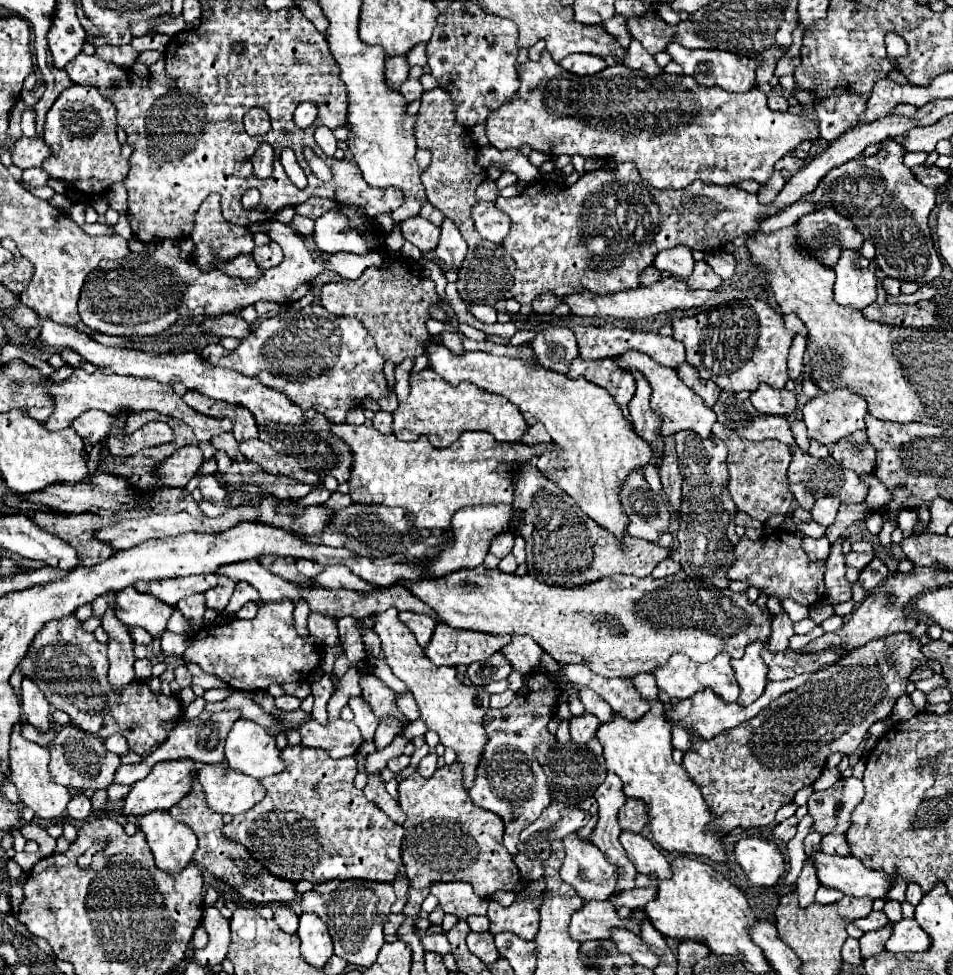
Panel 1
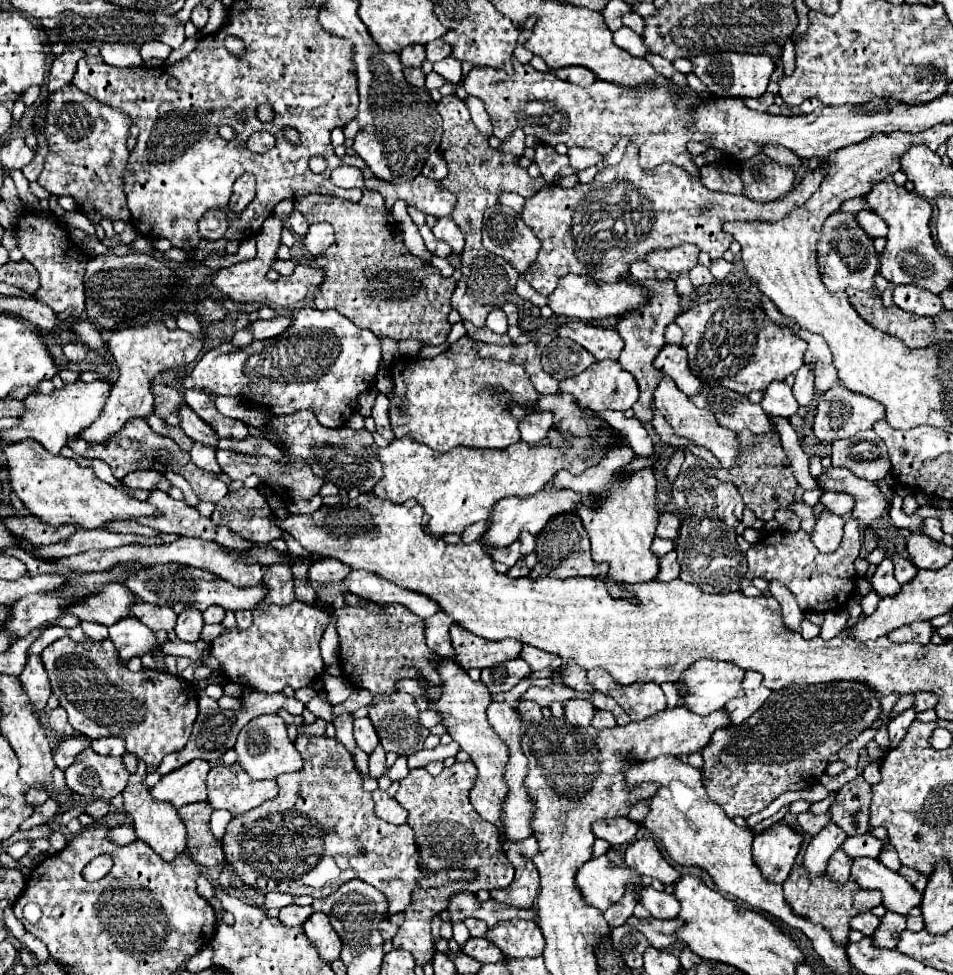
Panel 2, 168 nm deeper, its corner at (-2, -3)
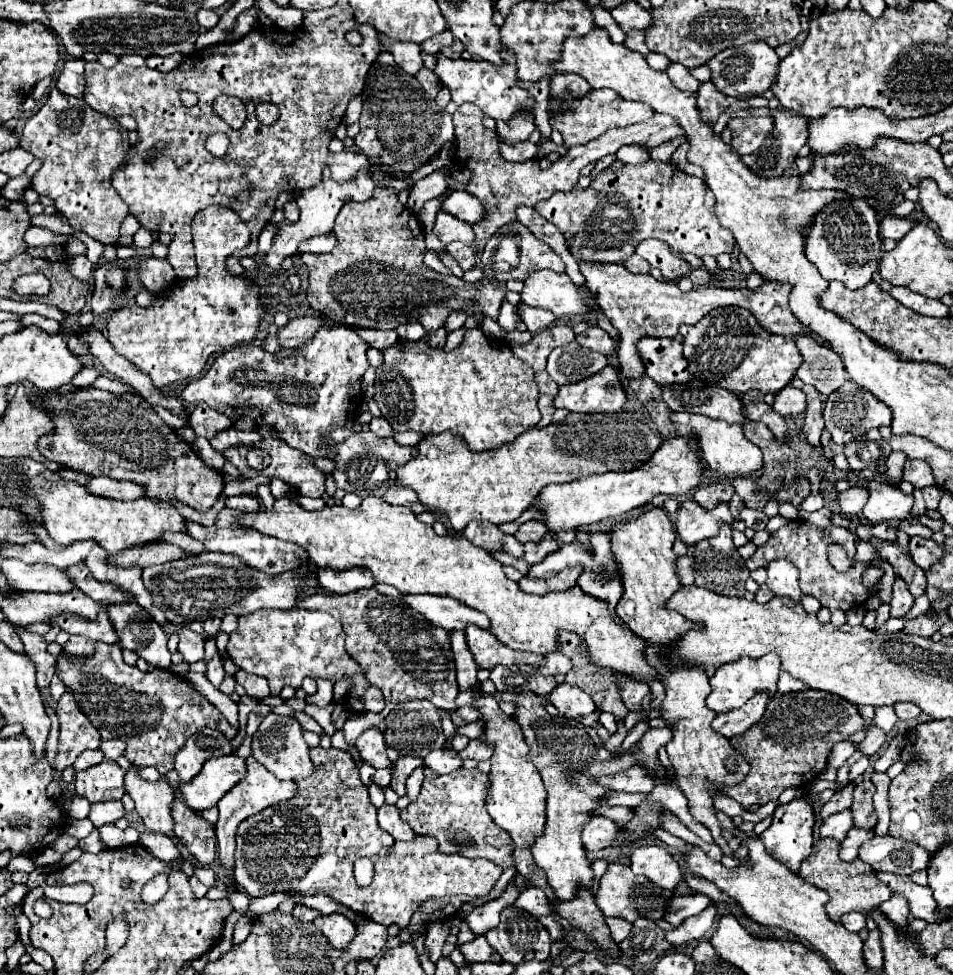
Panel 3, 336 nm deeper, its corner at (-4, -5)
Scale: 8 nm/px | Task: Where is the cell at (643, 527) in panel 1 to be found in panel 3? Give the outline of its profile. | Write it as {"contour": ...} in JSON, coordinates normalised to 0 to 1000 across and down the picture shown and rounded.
{"contour":[[[721,512],[717,516],[717,520],[712,520],[712,524],[710,524],[708,545],[710,545],[710,549],[717,557],[727,559],[736,553],[742,553],[742,551],[750,549],[757,534],[763,534],[763,536],[771,534],[767,524],[765,524],[765,518],[759,516],[750,524],[742,526],[727,512]]]}

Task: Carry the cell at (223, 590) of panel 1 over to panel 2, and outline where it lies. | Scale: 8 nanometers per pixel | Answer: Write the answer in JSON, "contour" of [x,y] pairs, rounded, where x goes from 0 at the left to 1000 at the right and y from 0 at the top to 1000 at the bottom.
{"contour":[[[221,621],[213,627],[213,637],[215,639],[232,639],[234,633],[236,633],[236,625],[232,625],[228,621]]]}

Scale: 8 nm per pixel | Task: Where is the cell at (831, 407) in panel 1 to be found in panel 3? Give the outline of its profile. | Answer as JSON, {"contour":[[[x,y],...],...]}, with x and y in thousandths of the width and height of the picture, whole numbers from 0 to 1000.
{"contour":[[[889,391],[885,397],[880,397],[878,401],[874,401],[868,407],[866,417],[864,417],[864,432],[866,432],[866,440],[872,444],[874,454],[889,456],[889,454],[897,452],[899,448],[908,446],[916,438],[933,436],[935,434],[935,422],[929,413],[922,413],[922,409],[914,407],[914,403],[908,401],[908,405],[906,405],[901,401],[901,397],[897,397],[897,393]]]}

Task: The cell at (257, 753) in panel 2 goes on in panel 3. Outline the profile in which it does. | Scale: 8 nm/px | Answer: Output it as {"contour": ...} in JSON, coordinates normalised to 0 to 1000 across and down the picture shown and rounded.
{"contour":[[[282,731],[272,748],[265,754],[263,760],[263,768],[265,768],[265,776],[278,785],[289,797],[293,799],[312,799],[312,797],[322,797],[328,791],[328,783],[324,778],[324,764],[318,760],[318,748],[312,742],[310,735],[299,735],[299,733],[289,733]]]}

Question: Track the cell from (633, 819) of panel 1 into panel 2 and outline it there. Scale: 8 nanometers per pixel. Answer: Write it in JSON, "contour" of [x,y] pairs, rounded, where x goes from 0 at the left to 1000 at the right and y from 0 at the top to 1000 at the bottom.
{"contour":[[[652,838],[652,840],[631,840],[622,844],[622,856],[626,861],[637,863],[641,869],[645,867],[654,867],[654,865],[662,865],[666,863],[666,856],[671,852],[671,846]]]}

